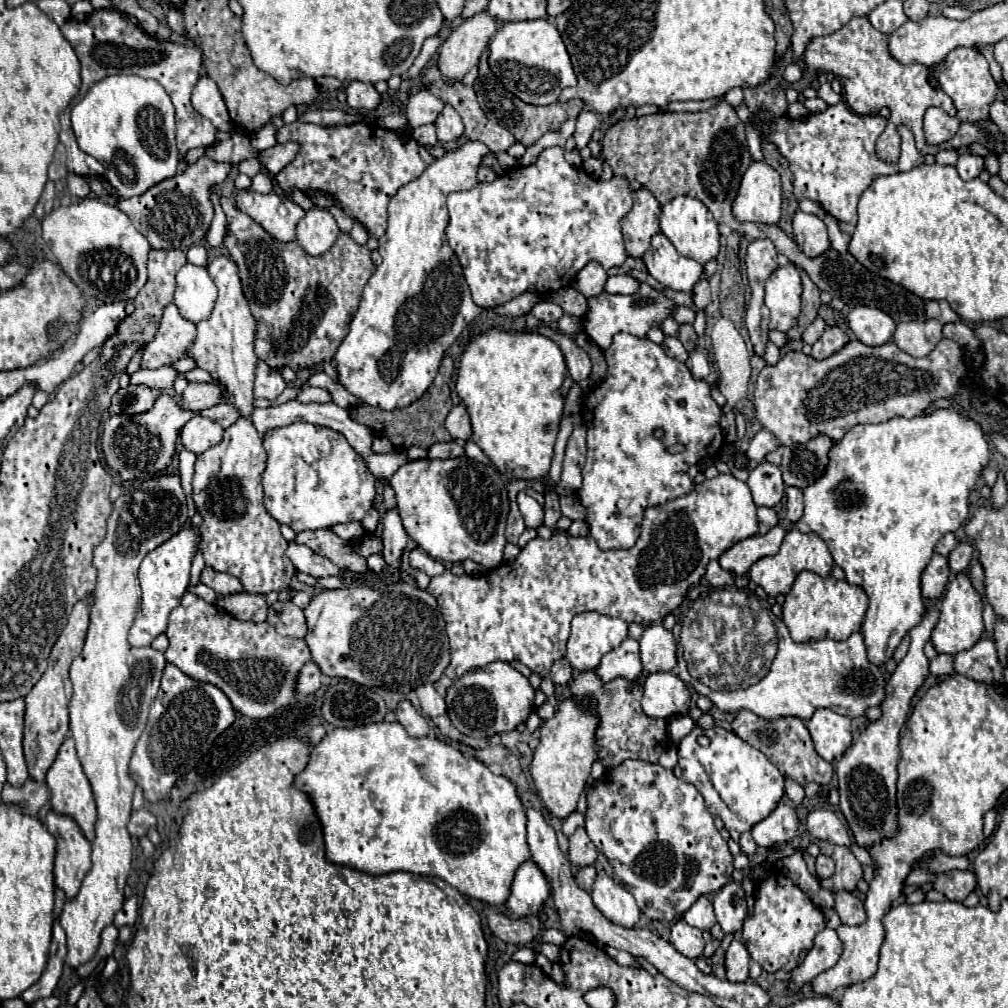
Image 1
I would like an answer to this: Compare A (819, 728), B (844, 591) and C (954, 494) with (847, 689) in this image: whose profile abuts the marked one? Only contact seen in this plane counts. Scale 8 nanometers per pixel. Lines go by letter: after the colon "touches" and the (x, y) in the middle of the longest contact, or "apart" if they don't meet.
A: touches (832, 710)
B: touches (814, 640)
C: touches (866, 650)

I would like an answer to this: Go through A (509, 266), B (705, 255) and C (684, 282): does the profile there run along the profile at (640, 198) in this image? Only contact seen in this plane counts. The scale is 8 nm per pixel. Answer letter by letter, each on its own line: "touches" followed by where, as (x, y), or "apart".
A: touches (621, 224)
B: touches (659, 218)
C: touches (649, 244)

